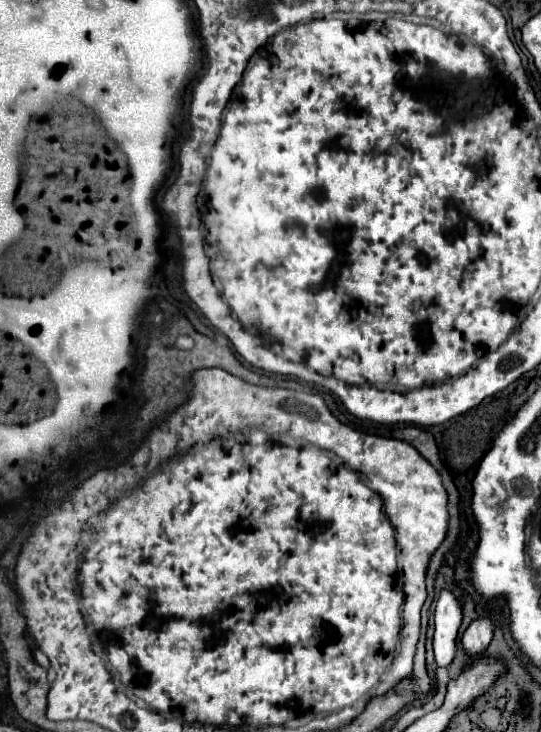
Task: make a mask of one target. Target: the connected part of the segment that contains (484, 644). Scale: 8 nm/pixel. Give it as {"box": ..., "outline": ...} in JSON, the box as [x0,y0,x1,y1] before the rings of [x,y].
{"box":[460,620,492,658],"outline":[[[474,620],[468,626],[468,630],[464,632],[460,644],[468,658],[476,658],[482,652],[486,652],[490,640],[492,640],[492,622],[490,620]]]}

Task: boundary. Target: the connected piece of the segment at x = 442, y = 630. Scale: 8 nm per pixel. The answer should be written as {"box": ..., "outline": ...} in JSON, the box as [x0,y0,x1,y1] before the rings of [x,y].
{"box":[432,590,462,666],"outline":[[[440,590],[438,602],[436,602],[436,630],[432,638],[432,648],[434,648],[434,660],[438,666],[448,666],[454,658],[456,652],[456,636],[458,628],[462,624],[462,610],[448,590]]]}

